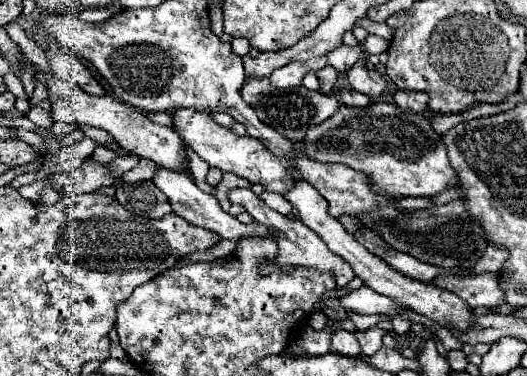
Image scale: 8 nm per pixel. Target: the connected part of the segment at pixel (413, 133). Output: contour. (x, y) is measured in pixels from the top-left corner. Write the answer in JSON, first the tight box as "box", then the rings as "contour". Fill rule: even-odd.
{"box":[303,101,459,197],"contour":[[[377,101],[375,105],[365,109],[353,109],[343,105],[337,115],[307,131],[307,137],[303,139],[303,147],[311,159],[323,163],[343,163],[355,171],[363,171],[365,175],[371,177],[377,191],[385,191],[387,195],[393,197],[433,197],[443,193],[445,189],[451,189],[459,181],[447,159],[447,151],[445,151],[447,147],[441,135],[431,127],[431,121],[419,113],[399,111],[395,103]]]}

